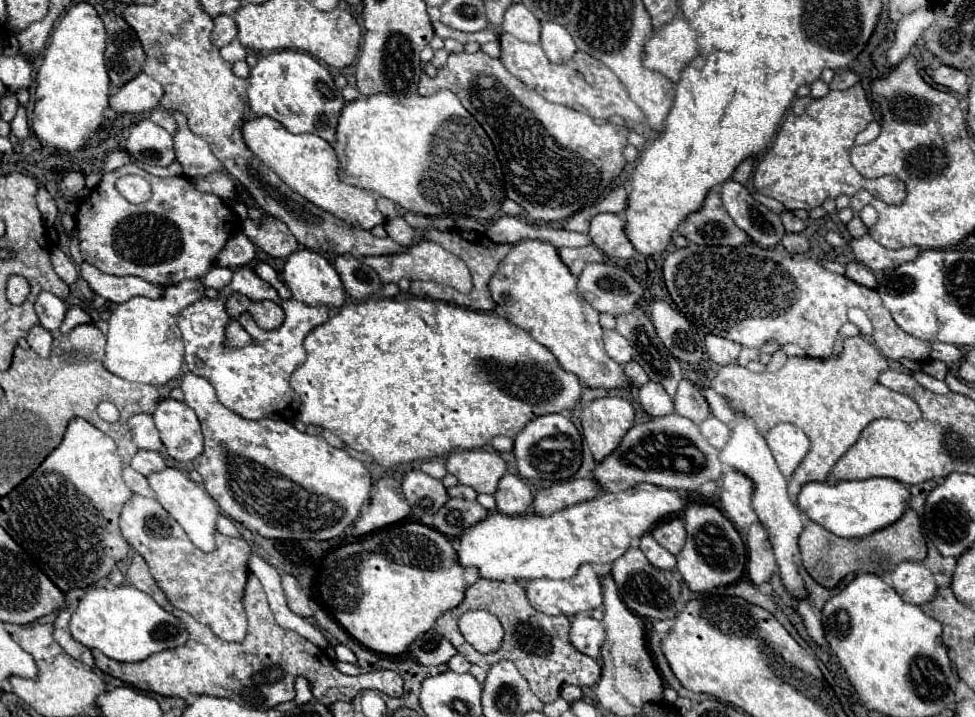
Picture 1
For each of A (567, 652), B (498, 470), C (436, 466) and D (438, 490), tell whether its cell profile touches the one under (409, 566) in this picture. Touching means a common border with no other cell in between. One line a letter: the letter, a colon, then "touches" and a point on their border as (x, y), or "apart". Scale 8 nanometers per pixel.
A: touches (447, 610)
B: apart
C: apart
D: touches (421, 522)

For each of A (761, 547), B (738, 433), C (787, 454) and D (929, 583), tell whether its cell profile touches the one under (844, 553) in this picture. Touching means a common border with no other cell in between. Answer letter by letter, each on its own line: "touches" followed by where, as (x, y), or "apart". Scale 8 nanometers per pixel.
A: apart
B: touches (798, 538)
C: apart
D: touches (904, 560)

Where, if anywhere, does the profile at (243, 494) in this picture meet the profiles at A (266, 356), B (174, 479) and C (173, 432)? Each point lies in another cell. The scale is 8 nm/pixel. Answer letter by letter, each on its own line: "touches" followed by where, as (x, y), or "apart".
A: touches (228, 407)
B: touches (212, 497)
C: touches (200, 428)

